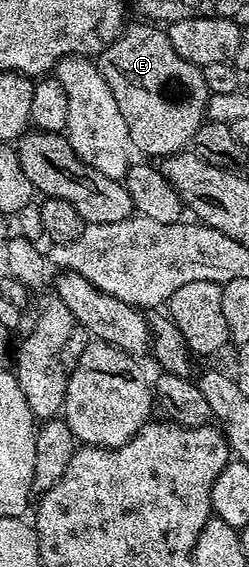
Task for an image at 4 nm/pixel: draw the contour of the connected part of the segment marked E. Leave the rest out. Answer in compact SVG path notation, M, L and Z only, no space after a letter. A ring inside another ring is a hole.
M145 21L138 24L138 27L126 26L120 37L96 56L95 62L119 104L123 121L127 121L130 144L136 150L138 147L145 157L176 155L192 144L195 133L206 122L205 107L209 104L210 93L205 84L205 72L202 68L191 65L191 61L183 61L183 57L179 57L179 53L171 49L168 34L160 26L150 25Z

